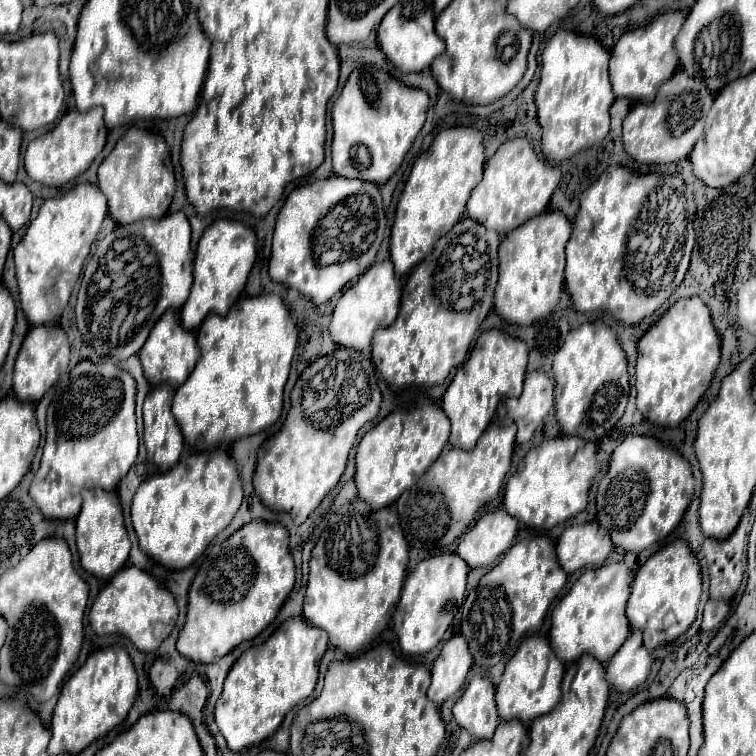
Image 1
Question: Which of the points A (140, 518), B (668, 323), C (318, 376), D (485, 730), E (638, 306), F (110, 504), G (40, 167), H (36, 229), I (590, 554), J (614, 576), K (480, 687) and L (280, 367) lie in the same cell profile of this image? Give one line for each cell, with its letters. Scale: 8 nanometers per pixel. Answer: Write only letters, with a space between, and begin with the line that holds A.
A
B
C
D K
E
F
G
H
I
J
L

